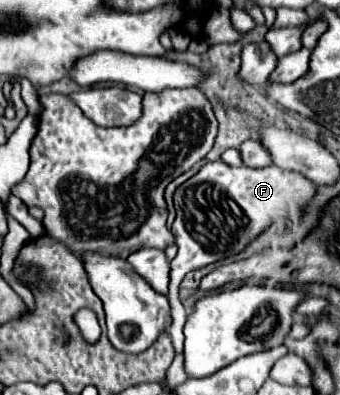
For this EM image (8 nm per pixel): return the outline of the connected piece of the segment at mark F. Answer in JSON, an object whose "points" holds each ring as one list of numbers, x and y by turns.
{"points":[[207,162,193,178,181,184,175,192,177,218,173,222,173,236,179,248,177,256,171,260,171,284,169,302,172,324,168,330,175,354,183,352,183,326,187,320,184,306,179,300,179,286,187,272,203,268,207,264,219,262,225,256,241,252,255,236,275,224,275,232,285,226,285,220,301,214,303,208,315,196,315,184,301,174,283,172,277,166,267,166,261,170,251,170,247,166,227,166,225,162]]}

